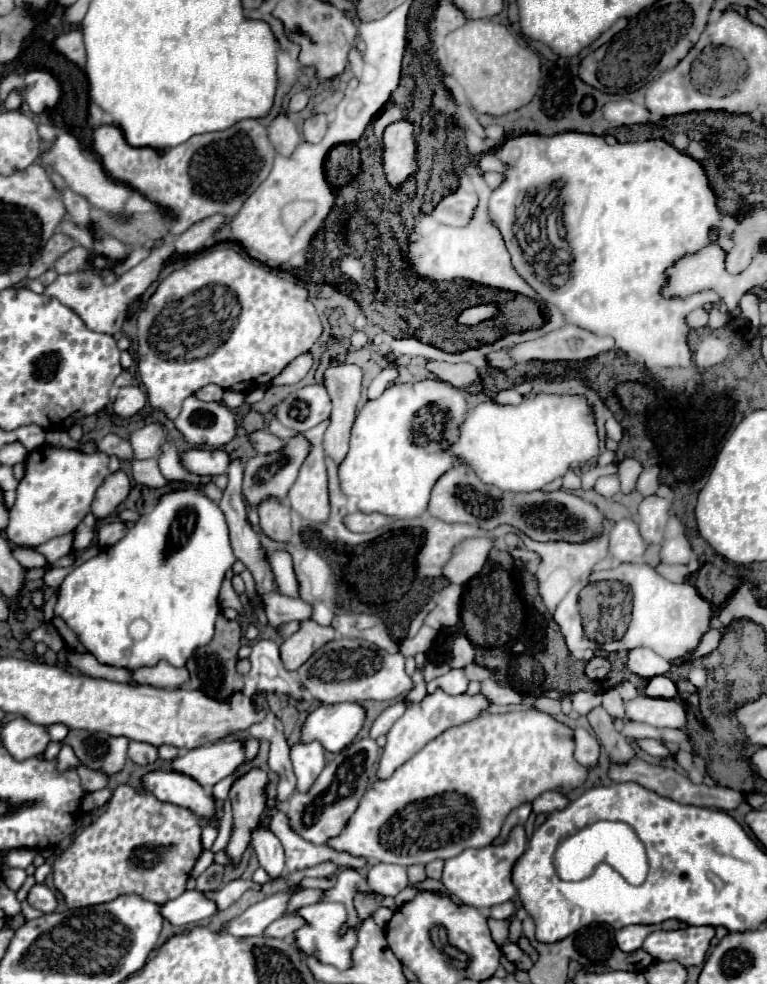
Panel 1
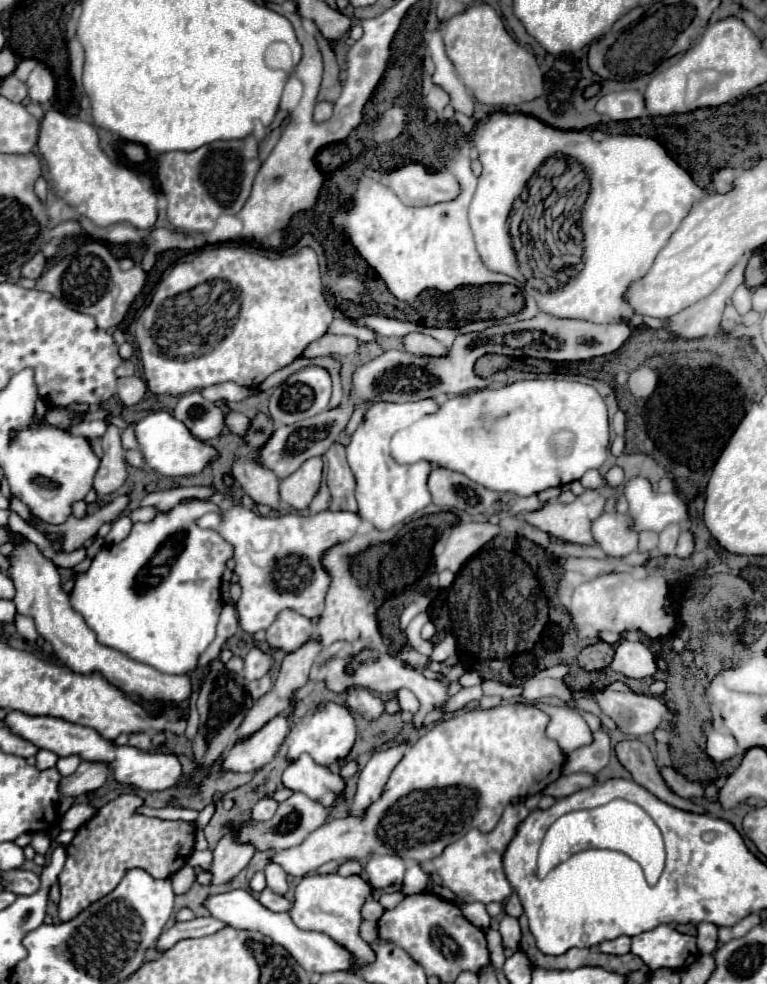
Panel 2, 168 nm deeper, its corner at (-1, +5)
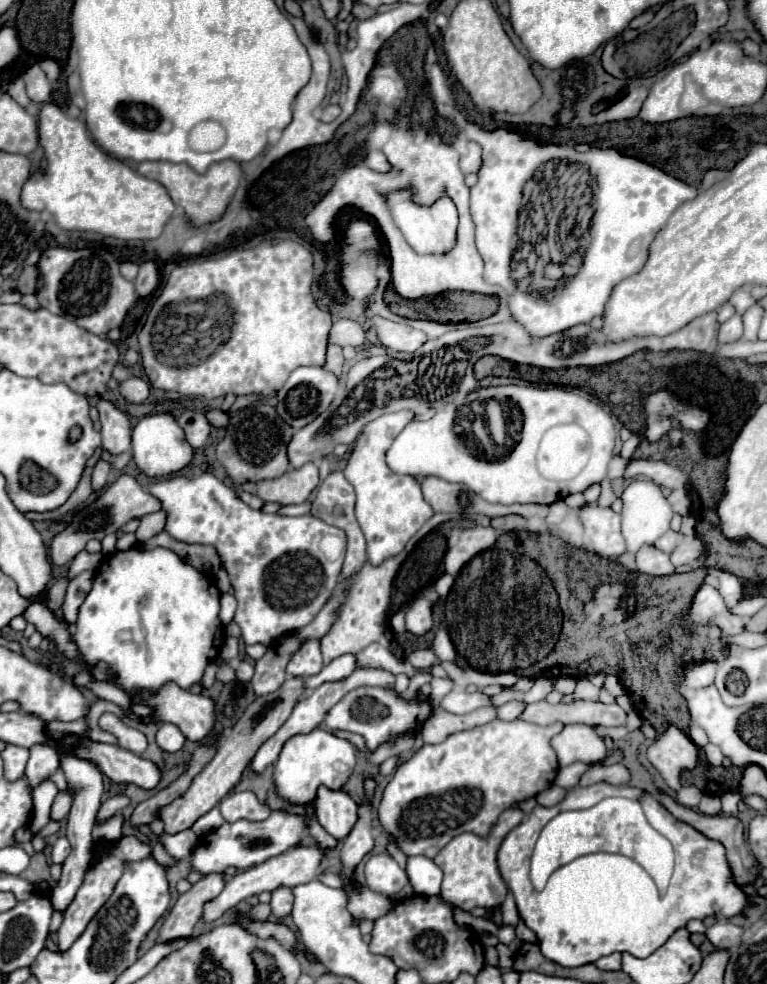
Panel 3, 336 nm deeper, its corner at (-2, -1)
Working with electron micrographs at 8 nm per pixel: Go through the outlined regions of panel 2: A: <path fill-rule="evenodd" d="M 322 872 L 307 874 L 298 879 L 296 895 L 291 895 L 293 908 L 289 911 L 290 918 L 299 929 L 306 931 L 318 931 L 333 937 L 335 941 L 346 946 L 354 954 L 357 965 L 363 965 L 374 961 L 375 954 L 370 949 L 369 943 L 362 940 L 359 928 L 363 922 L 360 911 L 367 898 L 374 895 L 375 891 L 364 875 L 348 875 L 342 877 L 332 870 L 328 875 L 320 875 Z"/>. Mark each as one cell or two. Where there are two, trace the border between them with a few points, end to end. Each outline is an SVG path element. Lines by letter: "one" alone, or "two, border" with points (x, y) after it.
A: one

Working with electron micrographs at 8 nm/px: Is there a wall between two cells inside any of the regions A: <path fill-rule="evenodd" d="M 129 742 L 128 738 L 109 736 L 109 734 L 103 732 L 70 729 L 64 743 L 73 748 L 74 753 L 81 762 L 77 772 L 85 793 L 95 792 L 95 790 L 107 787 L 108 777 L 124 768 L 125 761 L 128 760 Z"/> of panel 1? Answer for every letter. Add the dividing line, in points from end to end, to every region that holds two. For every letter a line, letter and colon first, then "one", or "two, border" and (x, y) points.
A: two, border (81, 765), (84, 764), (91, 769), (101, 771), (107, 777)

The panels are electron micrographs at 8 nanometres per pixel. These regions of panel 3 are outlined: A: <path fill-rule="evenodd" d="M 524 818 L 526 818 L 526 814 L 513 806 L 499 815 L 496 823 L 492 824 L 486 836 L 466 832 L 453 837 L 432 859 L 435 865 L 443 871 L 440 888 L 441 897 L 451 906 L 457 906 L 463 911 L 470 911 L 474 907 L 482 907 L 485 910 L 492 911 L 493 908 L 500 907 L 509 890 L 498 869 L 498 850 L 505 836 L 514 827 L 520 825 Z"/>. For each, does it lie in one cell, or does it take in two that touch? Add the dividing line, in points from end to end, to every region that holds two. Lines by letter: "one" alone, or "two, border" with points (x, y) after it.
A: one

